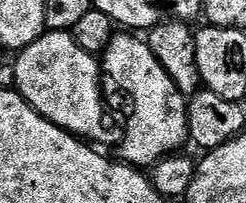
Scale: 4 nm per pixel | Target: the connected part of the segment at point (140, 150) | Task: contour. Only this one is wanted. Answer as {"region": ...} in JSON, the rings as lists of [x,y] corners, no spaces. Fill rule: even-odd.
{"region":[[[128,30],[117,31],[102,53],[102,68],[112,68],[112,76],[126,81],[128,88],[136,92],[136,120],[127,120],[122,132],[128,140],[128,148],[118,148],[123,163],[148,170],[165,156],[179,153],[183,149],[180,147],[189,143],[185,93],[176,89],[147,39]]]}

